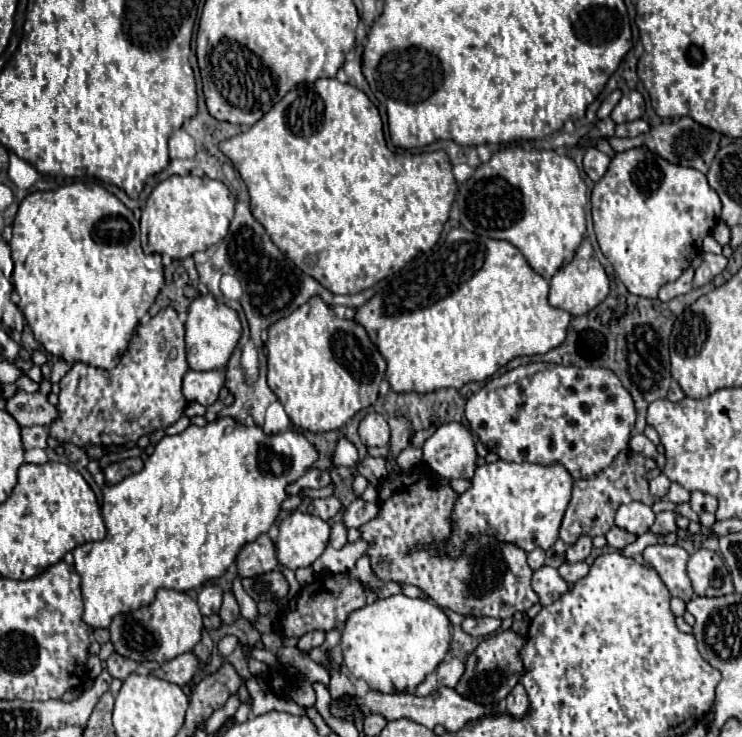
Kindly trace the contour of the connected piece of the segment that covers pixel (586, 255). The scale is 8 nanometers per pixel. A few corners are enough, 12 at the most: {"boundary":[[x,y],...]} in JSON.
{"boundary":[[591,242],[551,278],[549,304],[583,316],[609,294]]}

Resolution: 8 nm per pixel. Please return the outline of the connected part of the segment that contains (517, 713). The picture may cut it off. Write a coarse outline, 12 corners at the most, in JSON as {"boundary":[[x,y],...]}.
{"boundary":[[517,684],[507,698],[507,714],[523,718],[529,710],[525,688]]}

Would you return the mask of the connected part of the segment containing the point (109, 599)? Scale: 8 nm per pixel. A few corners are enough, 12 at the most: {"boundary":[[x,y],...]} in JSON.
{"boundary":[[163,436],[73,550],[89,628],[219,578],[317,450]]}

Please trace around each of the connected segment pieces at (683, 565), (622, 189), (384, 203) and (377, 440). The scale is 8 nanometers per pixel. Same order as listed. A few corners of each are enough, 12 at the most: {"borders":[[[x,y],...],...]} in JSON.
{"borders":[[[649,546],[643,560],[671,596],[693,598],[689,554],[681,546]],[[639,146],[591,192],[599,248],[657,298],[721,216],[703,172]],[[293,88],[221,142],[297,268],[357,294],[439,240],[443,150]],[[371,412],[361,420],[359,436],[367,448],[387,446],[389,424]]]}

